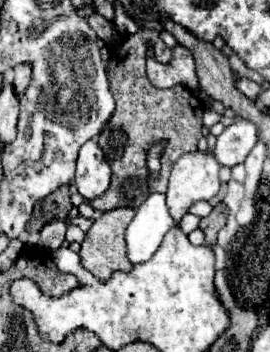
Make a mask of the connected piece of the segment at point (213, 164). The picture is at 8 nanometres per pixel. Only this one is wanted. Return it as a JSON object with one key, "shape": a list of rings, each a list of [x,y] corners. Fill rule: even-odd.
{"shape":[[[210,152],[184,154],[174,164],[166,192],[166,202],[170,208],[170,216],[176,218],[176,224],[190,210],[192,204],[218,194],[218,170],[220,164]]]}

